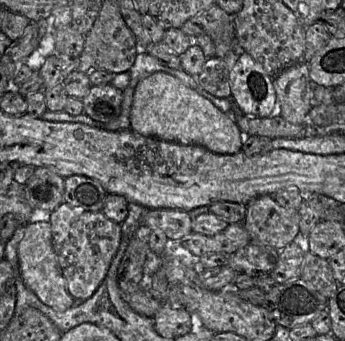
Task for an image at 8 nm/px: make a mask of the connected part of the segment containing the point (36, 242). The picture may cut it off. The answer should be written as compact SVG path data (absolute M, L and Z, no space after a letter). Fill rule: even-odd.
M41 220L25 225L24 236L18 244L18 260L25 285L42 303L58 311L72 307L75 298L69 293L67 282L59 267L49 221Z

